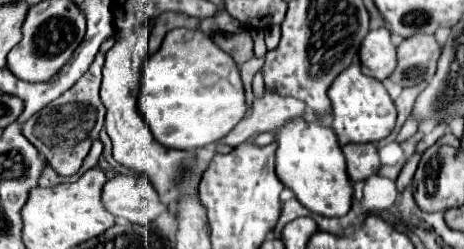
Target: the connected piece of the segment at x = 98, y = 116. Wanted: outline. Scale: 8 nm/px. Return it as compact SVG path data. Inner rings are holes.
M98 55L74 87L70 87L66 93L54 99L54 103L46 105L42 111L34 113L26 123L22 123L22 135L26 135L26 139L40 151L40 155L58 175L74 175L80 169L92 141L98 139L98 133L104 127L106 109L100 101L102 65L104 55Z

